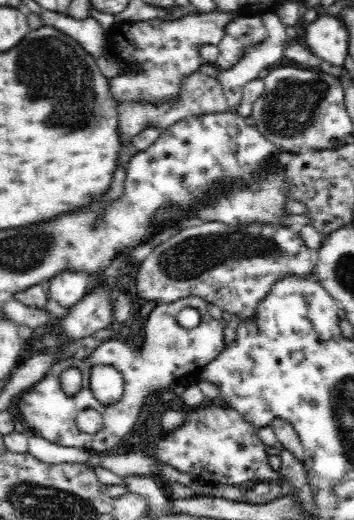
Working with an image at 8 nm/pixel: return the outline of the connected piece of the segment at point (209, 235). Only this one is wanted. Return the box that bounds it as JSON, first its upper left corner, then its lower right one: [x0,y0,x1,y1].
[137,223,315,321]

